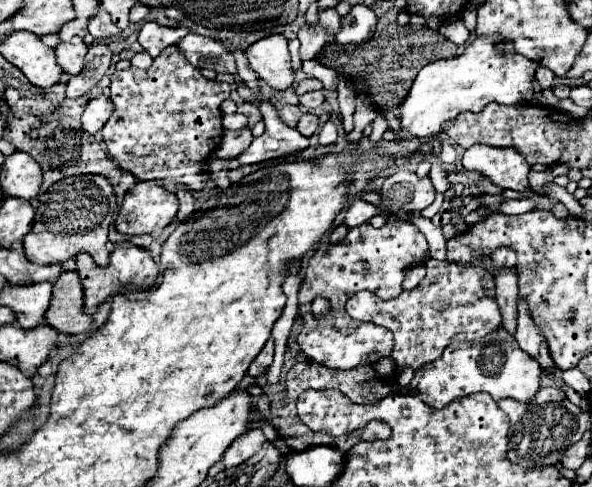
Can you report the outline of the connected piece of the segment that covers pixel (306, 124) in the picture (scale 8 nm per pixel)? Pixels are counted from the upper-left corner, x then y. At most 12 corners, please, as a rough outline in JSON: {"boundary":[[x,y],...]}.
{"boundary":[[305,113],[297,123],[301,135],[311,137],[319,131],[315,115]]}

